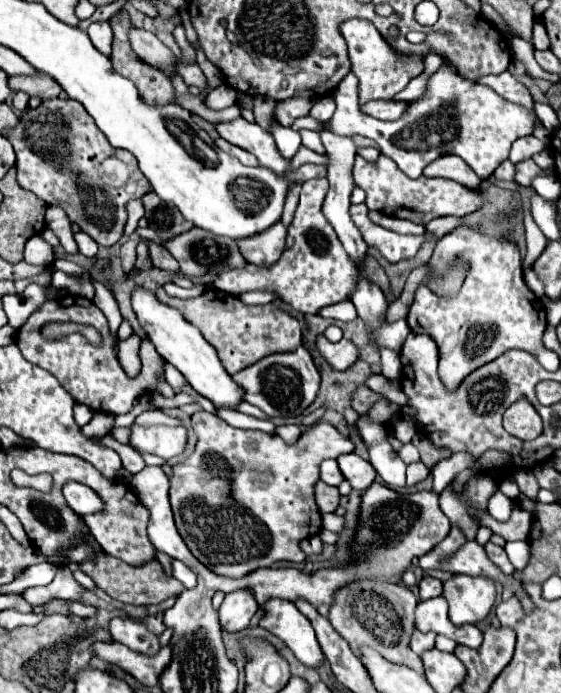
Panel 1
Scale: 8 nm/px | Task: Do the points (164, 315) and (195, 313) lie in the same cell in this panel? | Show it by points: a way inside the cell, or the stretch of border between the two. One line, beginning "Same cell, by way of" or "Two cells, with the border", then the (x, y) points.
Two cells, with the border (155, 292), (156, 298), (160, 302), (172, 308), (177, 308), (190, 324), (200, 329), (204, 338), (216, 349), (222, 361)

